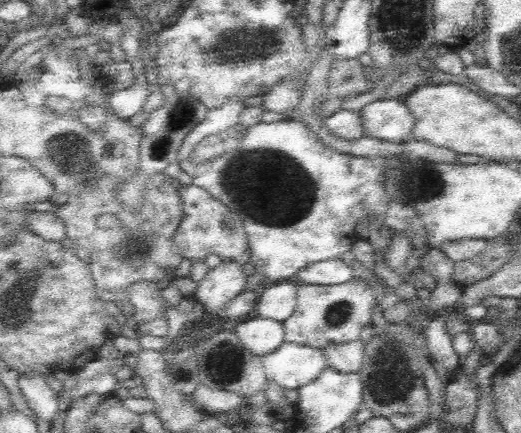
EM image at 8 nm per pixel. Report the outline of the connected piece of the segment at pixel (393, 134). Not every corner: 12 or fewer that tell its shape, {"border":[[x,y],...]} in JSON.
{"border":[[399,100],[359,110],[367,138],[407,142],[415,118]]}

